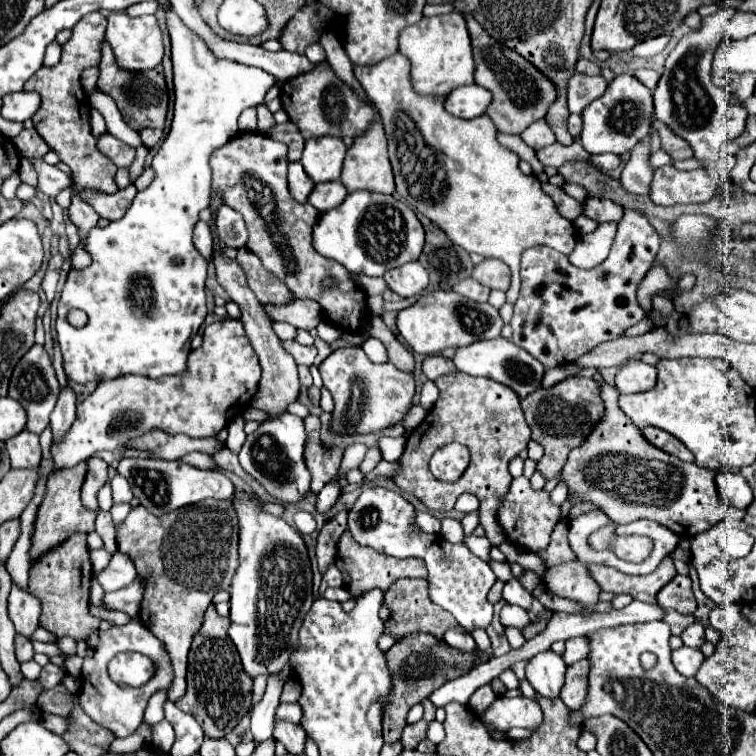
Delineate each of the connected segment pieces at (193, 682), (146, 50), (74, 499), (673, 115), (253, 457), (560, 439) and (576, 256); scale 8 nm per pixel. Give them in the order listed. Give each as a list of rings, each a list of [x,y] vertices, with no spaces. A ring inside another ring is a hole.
[[[210,604],[188,654],[188,692],[176,702],[182,712],[192,714],[200,722],[204,734],[210,738],[224,738],[250,710],[252,680],[244,674],[238,650],[226,636],[228,624],[230,620],[218,616]]]
[[[126,12],[110,14],[108,16],[108,28],[106,28],[106,40],[112,46],[116,64],[126,72],[154,70],[162,62],[164,44],[162,44],[162,34],[160,34],[160,28],[158,28],[158,22],[154,16],[130,18]]]
[[[78,464],[76,468],[54,472],[50,476],[50,480],[46,482],[46,496],[44,496],[42,504],[38,506],[34,532],[32,532],[32,548],[30,548],[32,562],[36,562],[40,556],[44,556],[50,550],[54,550],[56,546],[60,546],[64,540],[68,540],[68,536],[72,536],[76,532],[84,532],[84,534],[94,532],[96,512],[86,508],[80,500],[80,486],[84,482],[84,476],[86,476],[86,464]]]
[[[720,8],[716,14],[702,18],[702,28],[686,34],[670,52],[664,74],[660,76],[654,90],[656,118],[680,138],[684,138],[692,146],[694,156],[706,160],[708,168],[714,168],[720,148],[742,134],[748,118],[746,108],[734,100],[736,96],[716,86],[712,78],[714,52],[724,40],[724,26],[732,18],[732,14],[734,8]]]
[[[282,412],[280,416],[270,416],[266,418],[256,432],[252,432],[240,452],[240,464],[242,468],[256,478],[272,496],[278,500],[290,504],[300,500],[308,490],[310,490],[310,472],[304,468],[304,422],[302,418]]]
[[[572,376],[552,388],[538,388],[522,400],[526,422],[532,430],[532,438],[544,446],[544,456],[538,462],[538,472],[546,480],[552,480],[566,464],[572,448],[578,448],[594,430],[594,424],[604,416],[604,402],[600,398],[598,384],[592,378]]]
[[[602,222],[592,234],[580,236],[574,252],[570,254],[570,262],[578,268],[592,268],[606,260],[612,240],[616,232],[616,222]]]

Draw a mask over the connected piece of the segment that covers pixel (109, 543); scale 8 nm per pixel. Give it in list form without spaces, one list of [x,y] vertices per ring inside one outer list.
[[[98,512],[96,532],[98,532],[98,536],[104,540],[104,548],[106,548],[110,554],[114,554],[114,552],[116,552],[116,544],[114,544],[114,524],[112,524],[110,512]]]

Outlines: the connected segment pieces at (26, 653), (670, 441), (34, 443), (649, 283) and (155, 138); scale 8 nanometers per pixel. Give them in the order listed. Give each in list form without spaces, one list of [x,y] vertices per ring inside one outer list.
[[[16,636],[14,640],[14,650],[16,650],[16,660],[22,664],[22,662],[28,662],[34,658],[34,648],[32,648],[32,642],[28,638],[22,638],[22,636]]]
[[[648,426],[644,428],[644,436],[648,436],[648,440],[656,444],[656,448],[664,448],[664,452],[672,452],[680,460],[694,462],[692,452],[688,452],[688,448],[680,440],[676,440],[676,436],[672,436],[670,432],[664,432],[662,428],[656,428],[656,426]]]
[[[22,430],[18,436],[6,442],[12,468],[34,468],[42,460],[40,438],[28,430]]]
[[[664,268],[650,270],[644,284],[640,286],[640,292],[638,292],[642,308],[646,308],[646,312],[650,312],[650,296],[656,294],[656,292],[664,292],[664,290],[668,290],[672,286],[676,288],[676,284],[670,282],[670,276],[664,272]]]
[[[142,130],[140,138],[142,138],[146,148],[154,148],[160,142],[160,138],[162,138],[162,130]]]

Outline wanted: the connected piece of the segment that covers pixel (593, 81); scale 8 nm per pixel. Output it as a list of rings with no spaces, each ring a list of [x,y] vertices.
[[[574,74],[568,84],[568,108],[570,112],[580,114],[592,100],[596,100],[604,90],[608,82],[602,76],[586,76],[586,74]]]

